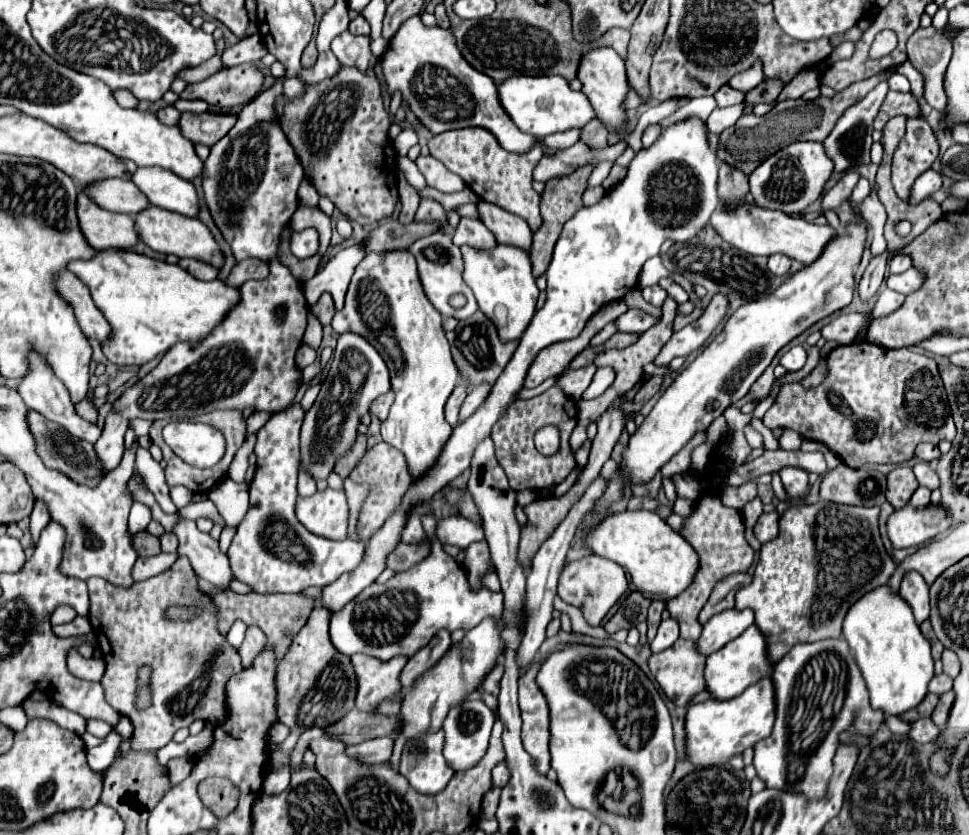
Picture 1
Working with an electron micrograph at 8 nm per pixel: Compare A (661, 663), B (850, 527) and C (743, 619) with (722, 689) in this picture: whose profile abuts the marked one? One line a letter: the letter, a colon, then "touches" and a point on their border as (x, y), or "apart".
A: touches (703, 674)
B: touches (766, 643)
C: touches (729, 641)

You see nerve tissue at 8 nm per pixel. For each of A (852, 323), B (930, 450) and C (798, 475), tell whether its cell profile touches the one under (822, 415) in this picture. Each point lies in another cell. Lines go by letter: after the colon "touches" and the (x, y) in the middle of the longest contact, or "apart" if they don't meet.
A: touches (845, 344)
B: touches (918, 444)
C: apart

